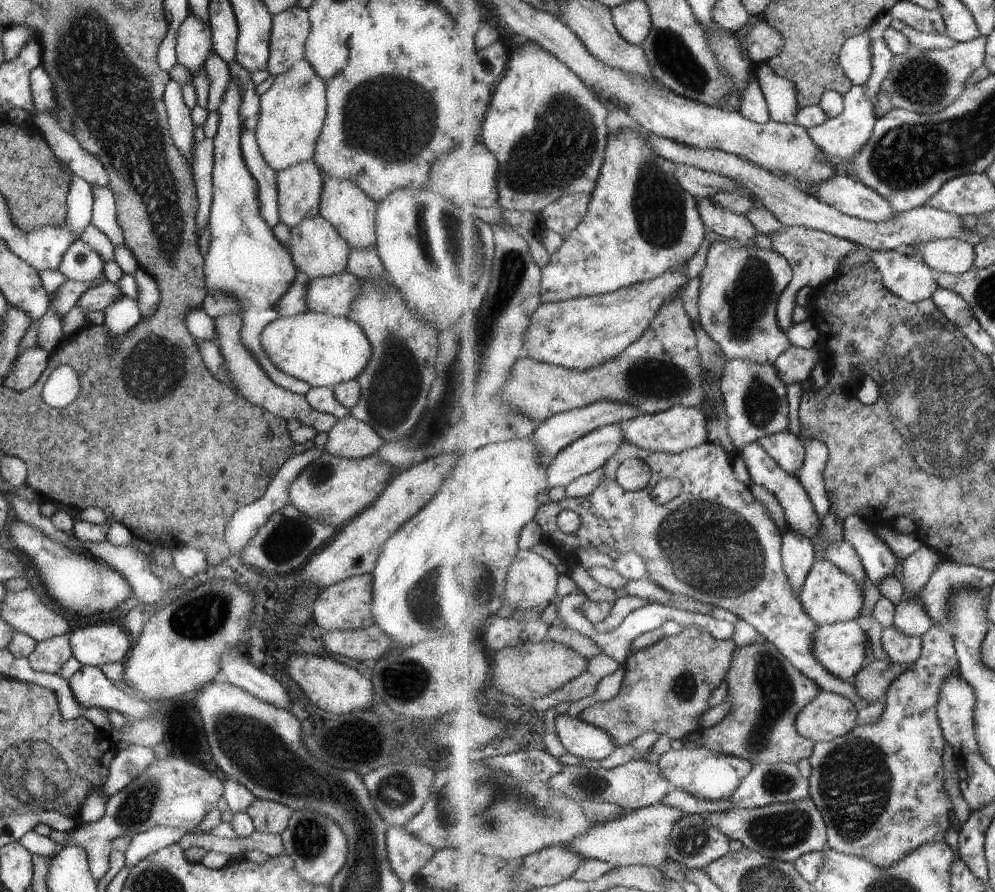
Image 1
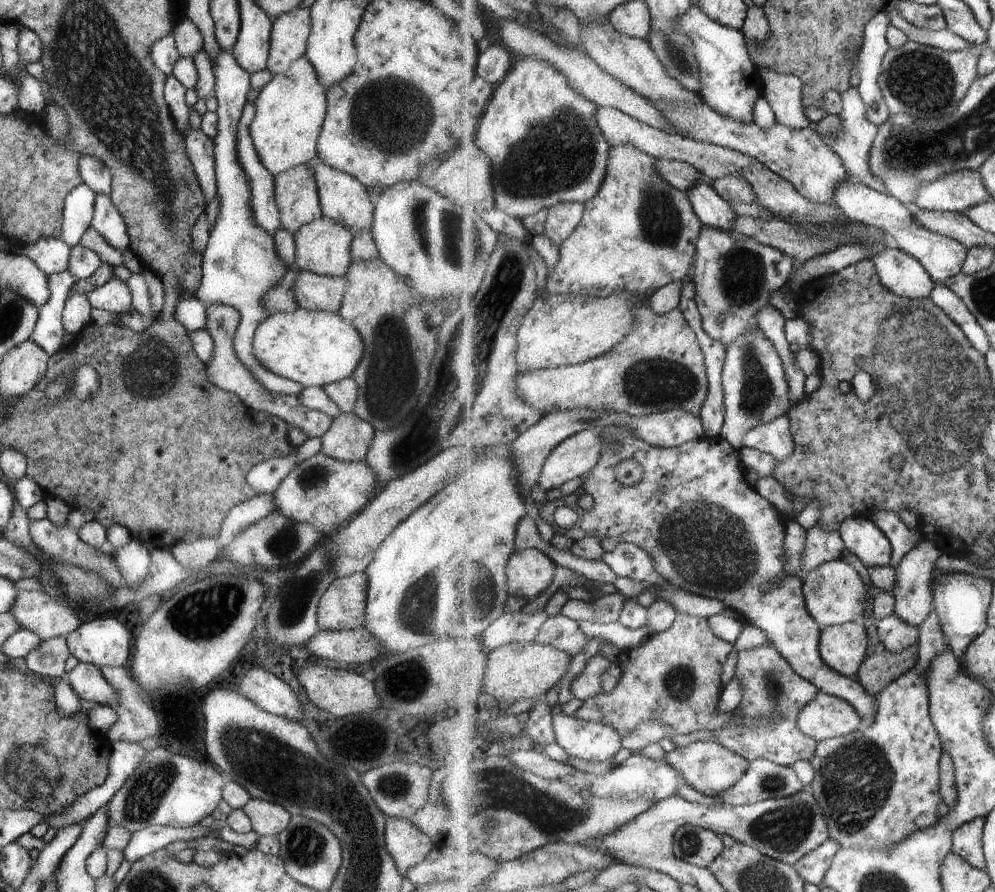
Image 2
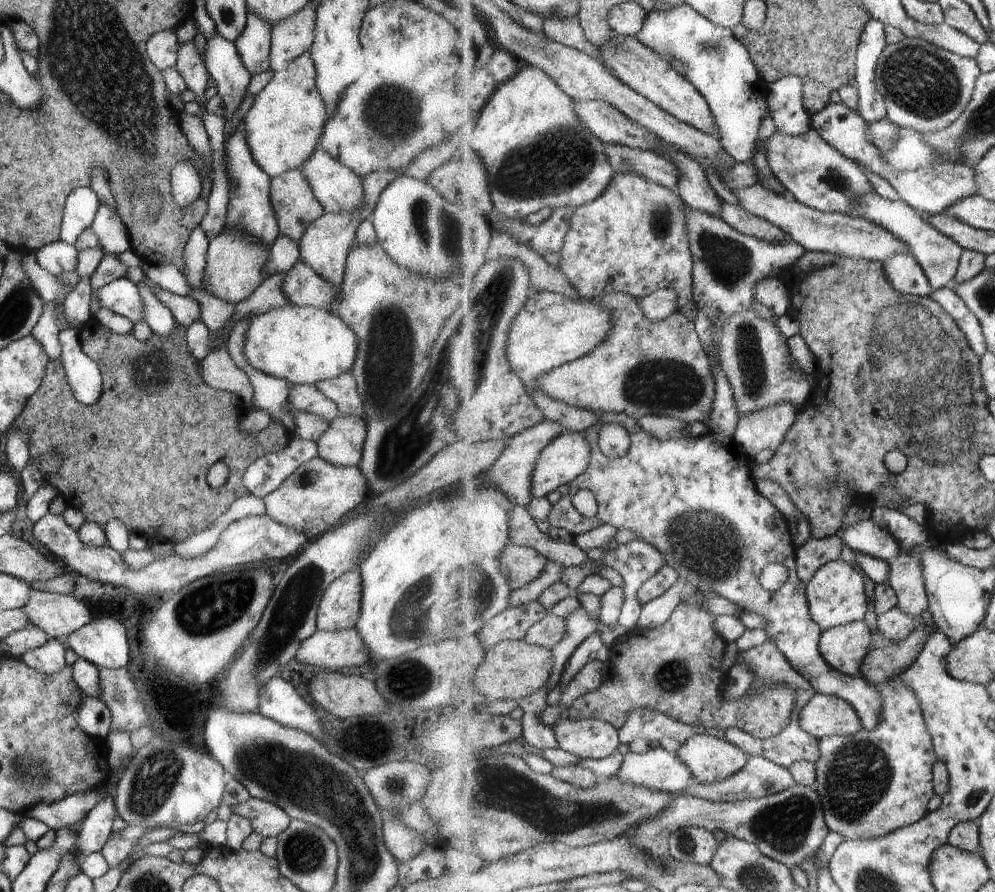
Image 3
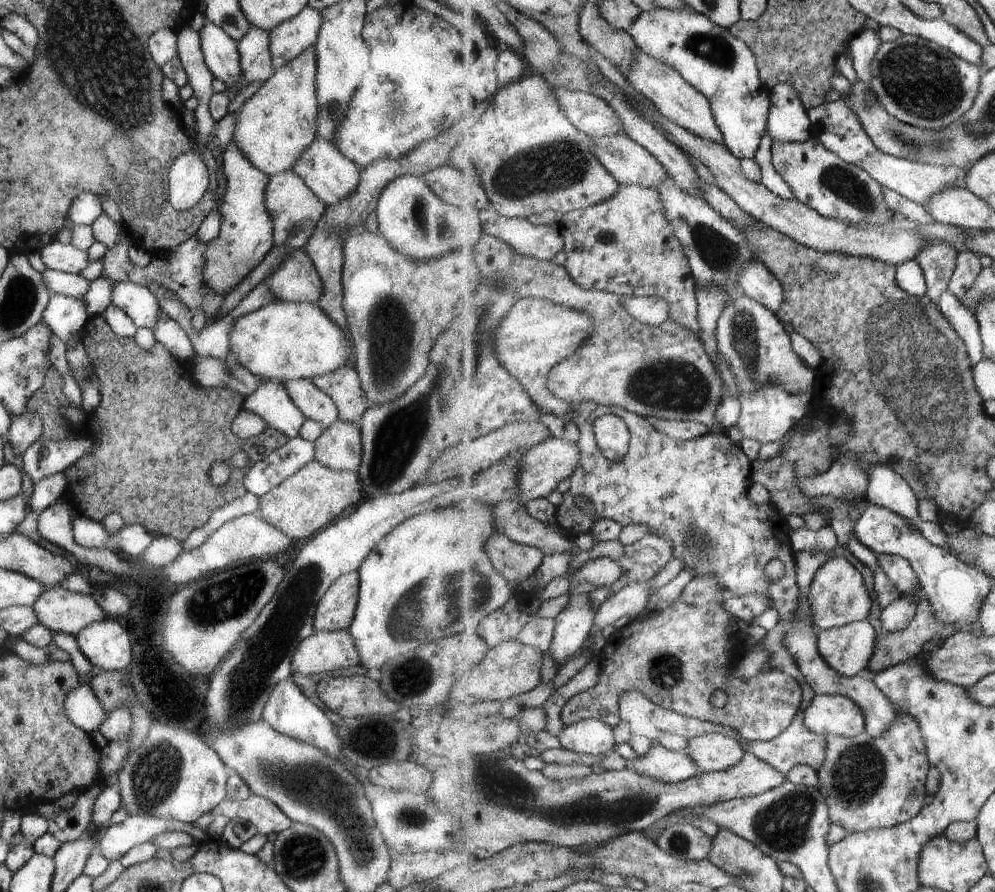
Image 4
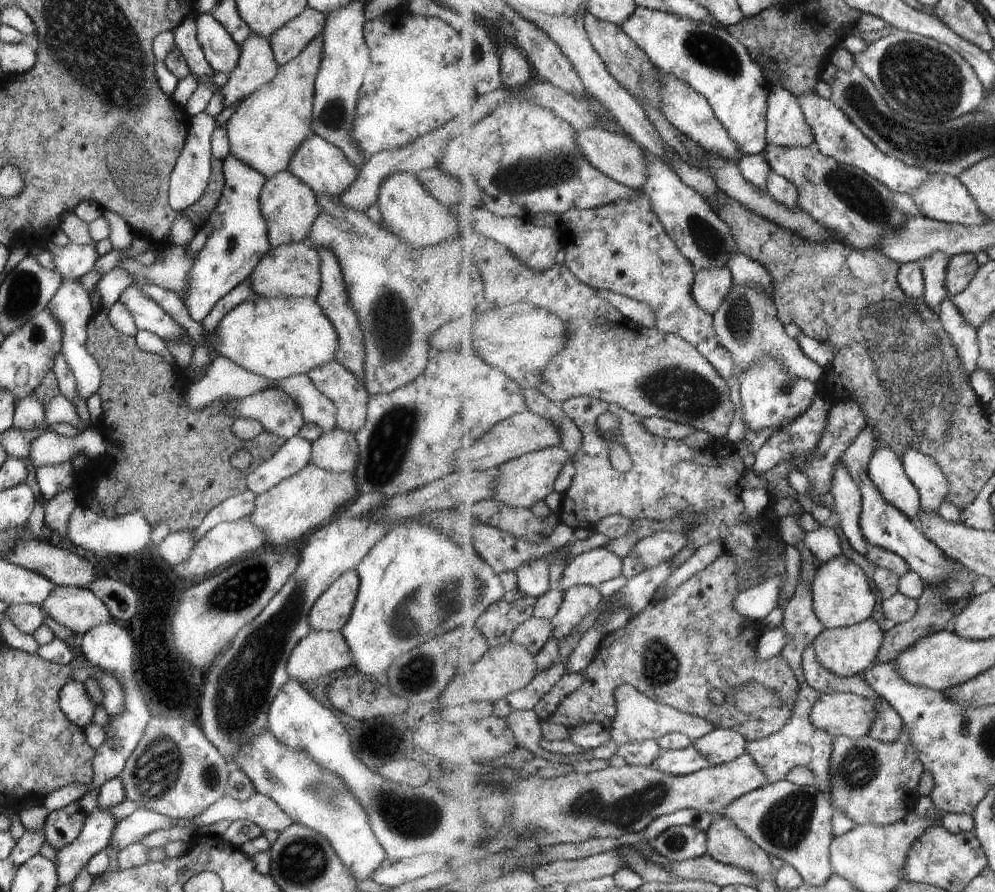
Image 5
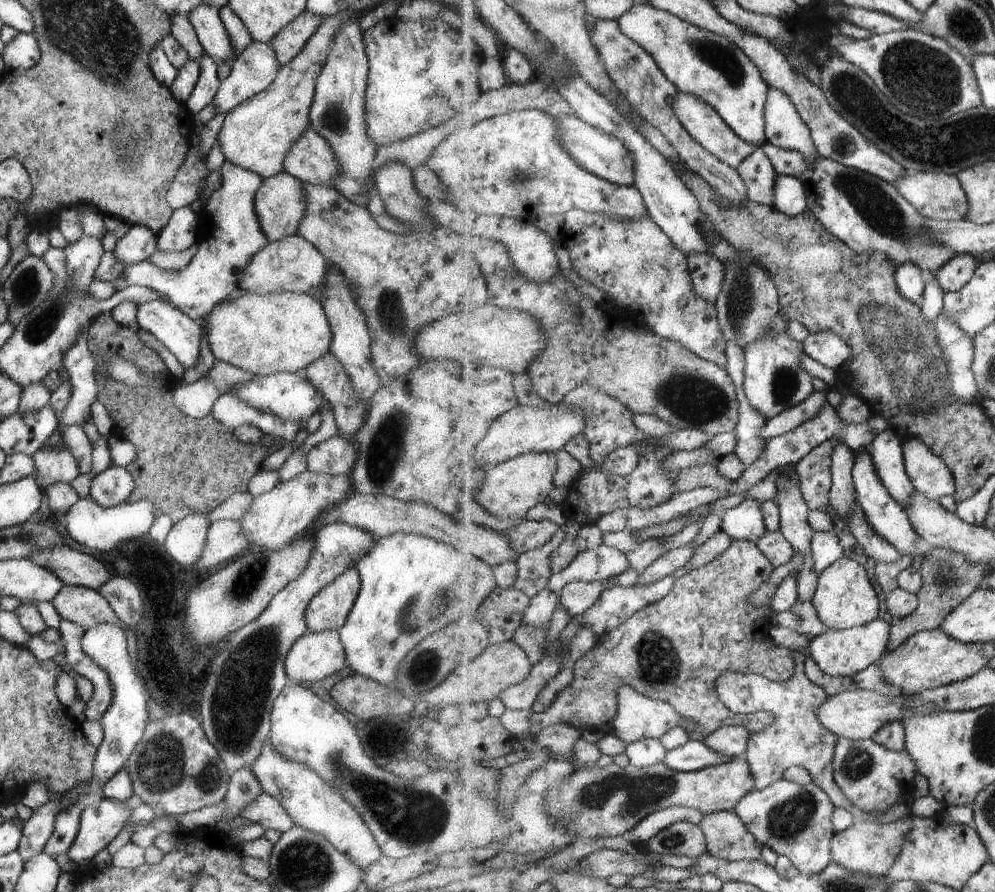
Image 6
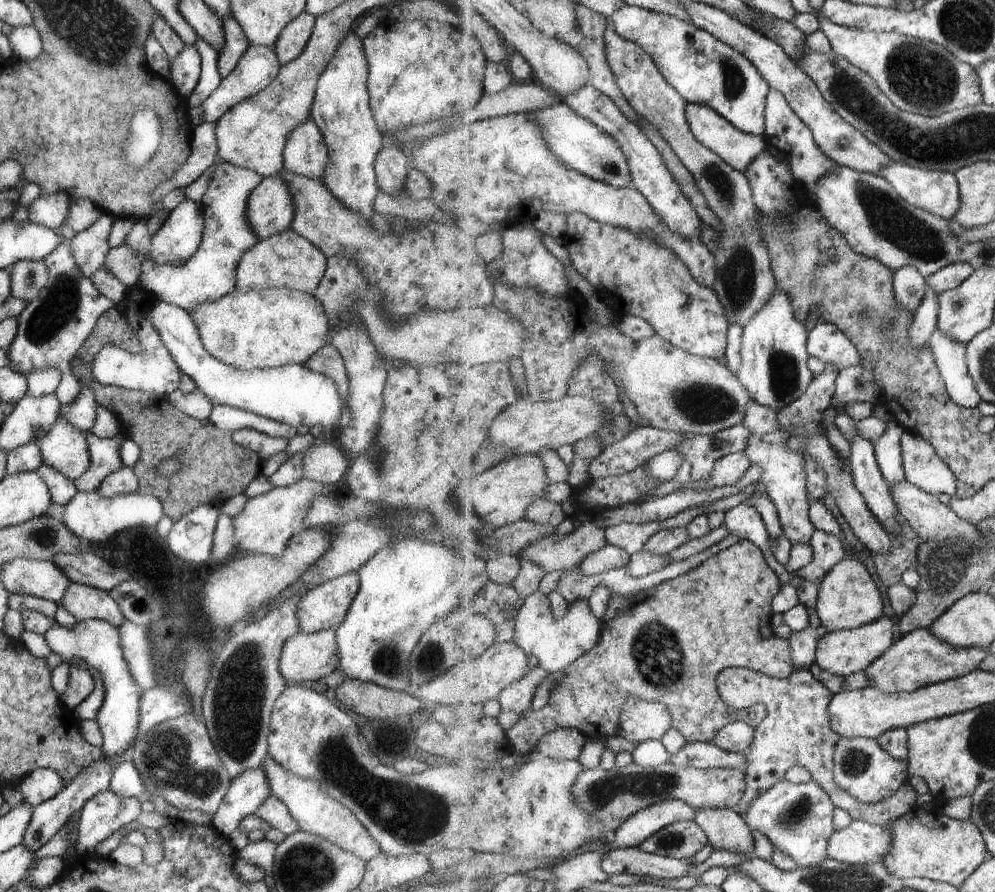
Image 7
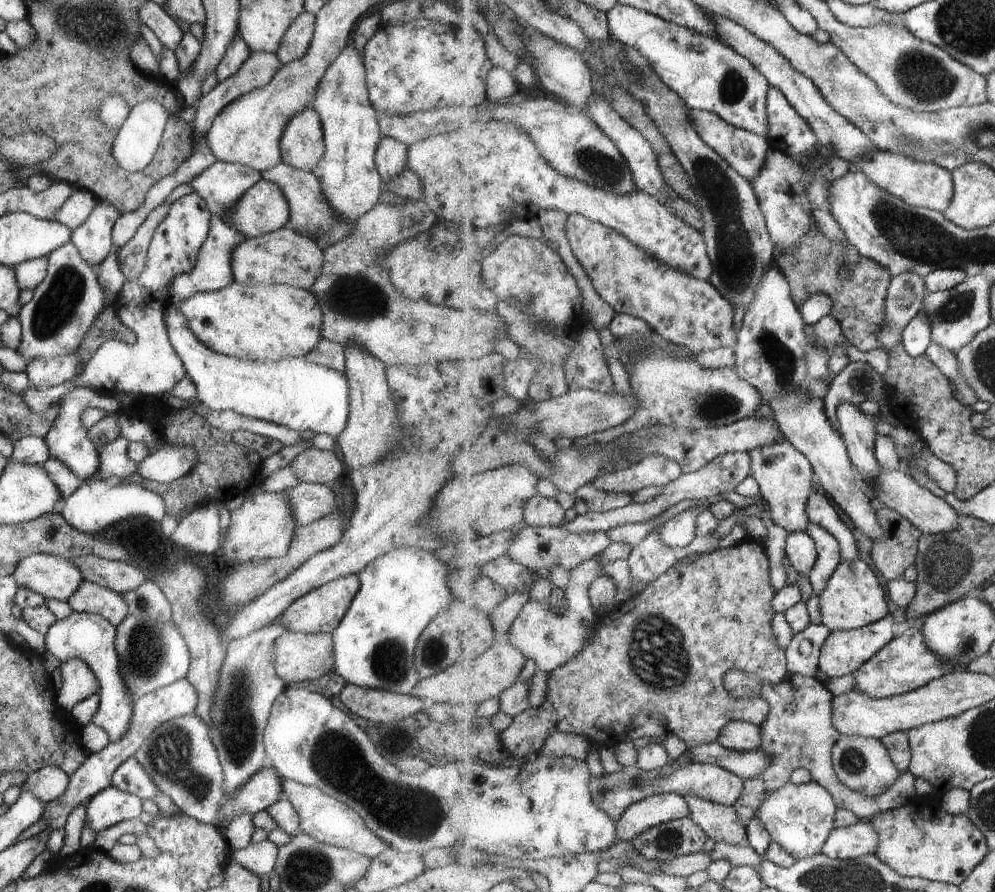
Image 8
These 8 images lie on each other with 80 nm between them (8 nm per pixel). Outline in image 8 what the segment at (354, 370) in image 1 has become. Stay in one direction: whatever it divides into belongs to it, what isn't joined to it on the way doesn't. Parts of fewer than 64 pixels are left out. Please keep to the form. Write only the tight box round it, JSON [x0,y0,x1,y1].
[173,280,322,362]

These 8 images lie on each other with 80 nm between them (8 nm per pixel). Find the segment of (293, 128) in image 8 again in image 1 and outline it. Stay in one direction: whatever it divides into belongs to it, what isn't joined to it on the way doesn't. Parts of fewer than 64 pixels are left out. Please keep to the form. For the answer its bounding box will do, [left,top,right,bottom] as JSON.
[318,175,378,248]

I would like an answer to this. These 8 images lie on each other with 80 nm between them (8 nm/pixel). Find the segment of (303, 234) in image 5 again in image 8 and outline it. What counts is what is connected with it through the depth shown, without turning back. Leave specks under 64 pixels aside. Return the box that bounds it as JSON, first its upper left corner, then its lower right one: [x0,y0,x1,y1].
[222,178,289,237]

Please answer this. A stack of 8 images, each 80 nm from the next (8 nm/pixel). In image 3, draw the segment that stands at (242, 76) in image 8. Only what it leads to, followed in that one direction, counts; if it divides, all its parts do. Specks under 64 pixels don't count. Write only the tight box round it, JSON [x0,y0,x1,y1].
[233,11,271,76]

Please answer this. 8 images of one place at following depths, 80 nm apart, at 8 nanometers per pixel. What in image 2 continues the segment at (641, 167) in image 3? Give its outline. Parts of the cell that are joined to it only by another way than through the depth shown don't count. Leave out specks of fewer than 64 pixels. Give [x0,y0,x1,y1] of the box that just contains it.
[656,159,712,192]

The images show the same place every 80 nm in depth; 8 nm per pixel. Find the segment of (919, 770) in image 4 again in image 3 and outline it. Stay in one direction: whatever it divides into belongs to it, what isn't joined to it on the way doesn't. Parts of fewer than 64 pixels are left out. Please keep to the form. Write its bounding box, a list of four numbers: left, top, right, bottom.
[814,682,938,841]

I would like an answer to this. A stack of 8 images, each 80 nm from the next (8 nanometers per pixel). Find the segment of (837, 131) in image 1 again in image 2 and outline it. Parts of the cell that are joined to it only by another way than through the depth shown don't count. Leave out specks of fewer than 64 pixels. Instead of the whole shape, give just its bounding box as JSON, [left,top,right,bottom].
[821,87,888,194]

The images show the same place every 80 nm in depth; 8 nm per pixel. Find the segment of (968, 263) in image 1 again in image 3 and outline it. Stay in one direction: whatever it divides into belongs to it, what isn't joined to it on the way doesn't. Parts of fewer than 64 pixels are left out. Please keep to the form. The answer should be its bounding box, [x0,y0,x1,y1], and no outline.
[856,193,965,289]

